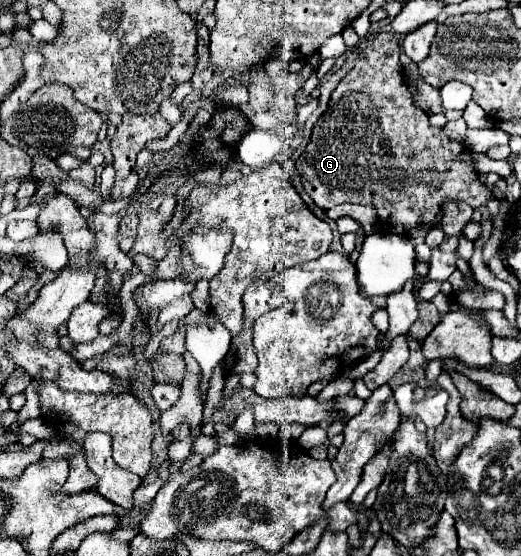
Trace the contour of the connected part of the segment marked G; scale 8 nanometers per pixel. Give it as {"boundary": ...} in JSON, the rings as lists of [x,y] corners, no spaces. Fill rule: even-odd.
{"boundary":[[[378,33],[358,51],[356,65],[334,89],[328,109],[312,129],[306,151],[296,161],[296,169],[306,193],[320,209],[330,209],[340,203],[370,203],[380,223],[384,221],[394,233],[404,235],[410,235],[418,223],[426,223],[430,229],[440,227],[442,205],[448,199],[462,199],[472,209],[478,209],[490,197],[490,189],[476,179],[470,151],[462,143],[450,141],[442,129],[434,129],[428,113],[412,105],[412,93],[404,81],[404,67],[400,63],[400,43],[394,33]]]}

